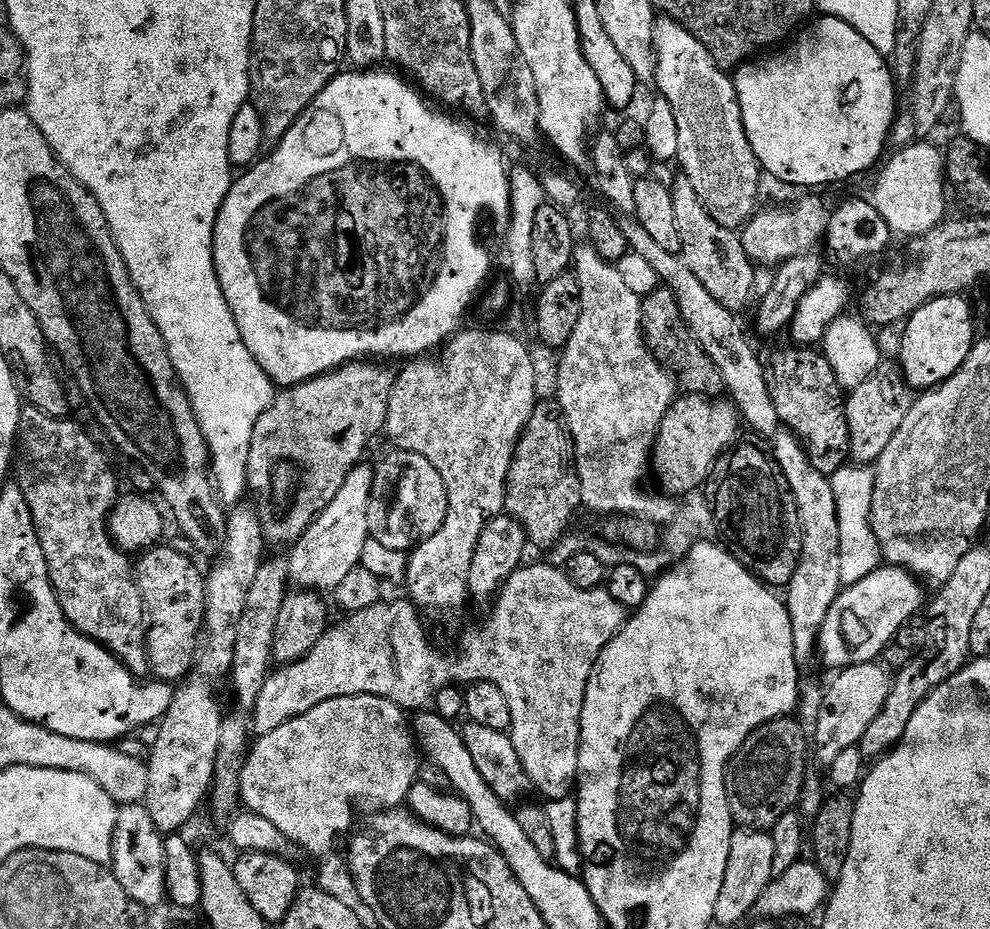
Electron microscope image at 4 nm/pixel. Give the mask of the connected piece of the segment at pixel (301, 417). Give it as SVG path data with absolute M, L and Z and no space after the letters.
M344 362L329 372L285 387L273 395L271 404L257 418L246 453L246 488L250 494L252 491L250 504L269 545L291 545L306 530L314 517L312 507L316 503L319 505L333 491L346 469L362 461L364 447L376 431L379 433L383 429L388 413L390 380L384 377L382 369L372 364L375 363Z

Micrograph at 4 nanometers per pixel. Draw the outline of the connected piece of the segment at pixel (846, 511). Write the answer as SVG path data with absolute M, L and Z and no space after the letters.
M843 466L830 476L832 493L836 499L838 518L838 558L836 569L840 575L841 585L857 584L878 567L878 549L872 533L872 524L868 521L869 506L872 500L873 473L864 466Z

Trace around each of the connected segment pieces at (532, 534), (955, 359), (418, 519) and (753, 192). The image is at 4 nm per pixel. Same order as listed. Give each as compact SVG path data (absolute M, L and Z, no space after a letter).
M541 403L532 409L532 416L524 425L524 431L512 454L512 461L508 466L508 475L504 479L504 506L503 511L512 519L519 522L529 545L537 544L538 547L547 549L555 545L565 533L568 519L572 516L572 510L578 506L578 485L576 474L571 463L564 459L570 456L570 437L566 431L566 425L562 419L562 413L555 403Z
M960 294L936 296L907 318L898 364L909 388L927 390L939 386L942 381L949 380L972 353L972 308L963 299L965 297Z
M392 450L371 473L371 493L366 501L363 525L371 539L403 553L407 540L427 538L437 532L447 509L444 483L429 460L422 458L422 454Z
M657 19L652 41L656 51L654 84L660 87L659 95L670 104L677 123L678 146L675 159L680 162L679 171L690 180L695 194L698 194L706 210L712 213L715 222L733 230L743 229L758 208L756 195L760 192L762 169L756 163L756 155L746 138L733 77L725 69L719 68L706 46L702 46L702 42L698 42L698 38L694 38L694 34L690 34L690 30L683 28L676 20Z

